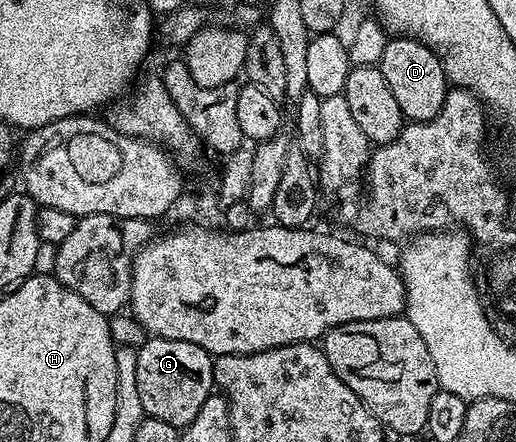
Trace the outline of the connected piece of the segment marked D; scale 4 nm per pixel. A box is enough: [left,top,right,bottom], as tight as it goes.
[378,36,450,122]

